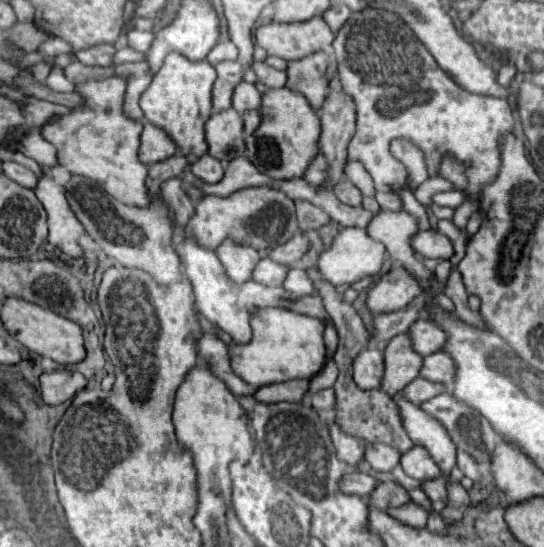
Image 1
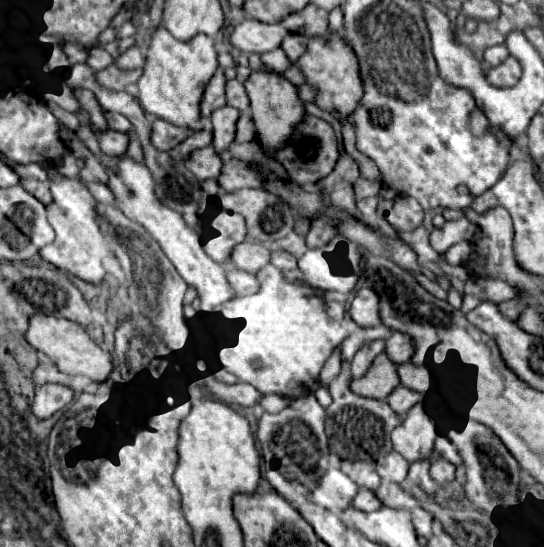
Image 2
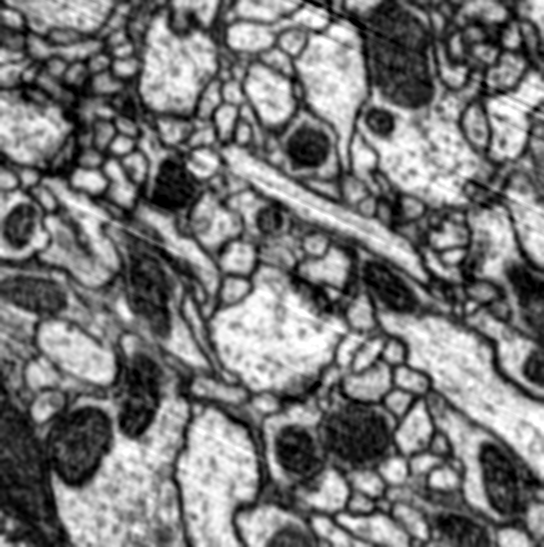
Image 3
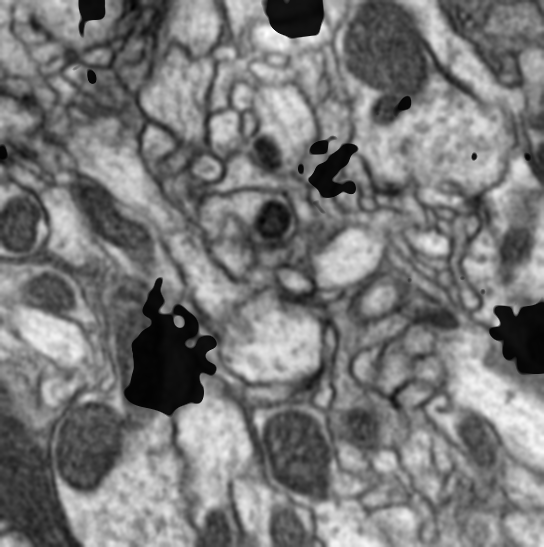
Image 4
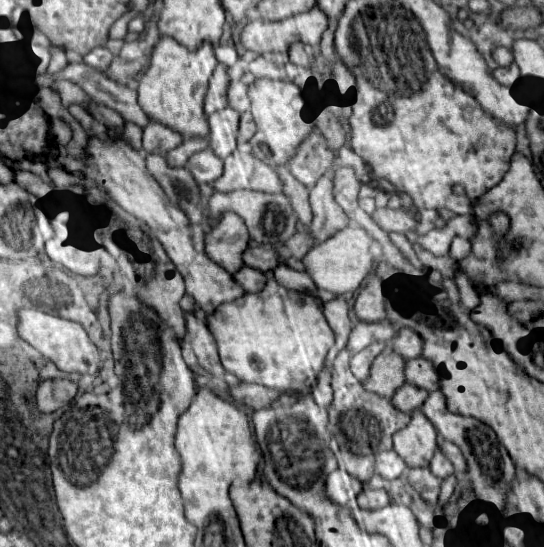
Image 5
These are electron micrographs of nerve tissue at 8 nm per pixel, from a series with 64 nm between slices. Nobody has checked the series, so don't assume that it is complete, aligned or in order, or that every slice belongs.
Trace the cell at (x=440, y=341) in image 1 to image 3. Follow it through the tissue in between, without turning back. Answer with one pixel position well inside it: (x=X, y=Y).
(x=394, y=355)

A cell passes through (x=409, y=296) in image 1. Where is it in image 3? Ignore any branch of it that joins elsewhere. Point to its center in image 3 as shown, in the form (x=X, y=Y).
(x=361, y=315)

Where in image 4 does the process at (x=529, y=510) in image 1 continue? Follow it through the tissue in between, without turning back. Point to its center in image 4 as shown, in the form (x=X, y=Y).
(x=535, y=533)

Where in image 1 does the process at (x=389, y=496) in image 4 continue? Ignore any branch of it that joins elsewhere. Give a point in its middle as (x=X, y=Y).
(x=387, y=495)

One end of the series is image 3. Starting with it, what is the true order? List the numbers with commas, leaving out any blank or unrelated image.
3, 2, 5, 4, 1

